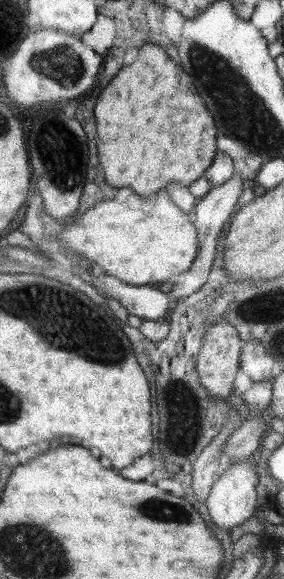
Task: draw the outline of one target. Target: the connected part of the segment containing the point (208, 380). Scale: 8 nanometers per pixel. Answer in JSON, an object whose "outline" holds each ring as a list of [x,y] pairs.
{"outline":[[[219,321],[205,329],[195,371],[199,386],[212,398],[225,400],[231,394],[239,353],[238,331],[231,323]]]}

